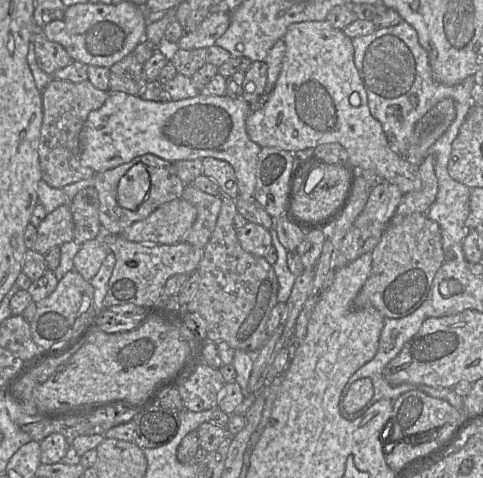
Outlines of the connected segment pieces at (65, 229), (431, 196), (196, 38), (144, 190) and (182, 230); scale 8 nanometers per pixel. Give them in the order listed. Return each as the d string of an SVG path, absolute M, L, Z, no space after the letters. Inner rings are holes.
M70 204L56 208L47 214L36 228L33 250L45 255L52 247L61 246L74 238L74 222Z
M428 153L418 165L421 188L418 191L403 196L396 209L397 216L408 216L414 213L426 214L434 202L438 191L438 183L434 173L434 162L434 155Z
M227 12L210 13L195 31L181 37L177 43L179 49L194 50L215 45L216 40L228 29L230 15Z
M137 163L120 179L117 202L125 209L135 210L145 200L149 189L149 174L143 164Z
M179 198L165 203L147 218L127 227L121 235L143 244L176 244L186 236L197 218L197 209Z

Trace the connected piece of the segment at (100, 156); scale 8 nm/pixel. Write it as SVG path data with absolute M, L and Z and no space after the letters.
M124 92L110 93L105 103L99 109L91 111L87 117L81 132L80 162L99 173L145 154L153 154L173 163L212 157L224 160L233 167L239 196L251 197L256 189L258 155L262 149L250 140L246 131L246 119L252 112L253 107L243 98L233 99L227 95L216 96L206 92L193 98L168 102L143 100L138 95Z

